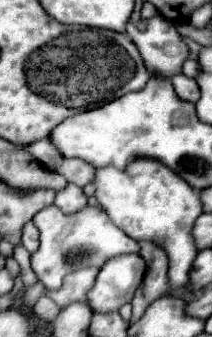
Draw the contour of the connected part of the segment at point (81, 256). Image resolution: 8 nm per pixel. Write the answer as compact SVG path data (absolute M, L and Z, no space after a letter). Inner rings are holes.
M54 204L44 208L34 216L34 226L40 232L40 248L32 256L32 270L36 272L38 280L44 282L46 290L60 288L62 278L78 268L96 266L100 268L110 256L138 252L136 240L126 236L114 222L106 216L106 212L86 206L84 212L78 214L62 214Z

